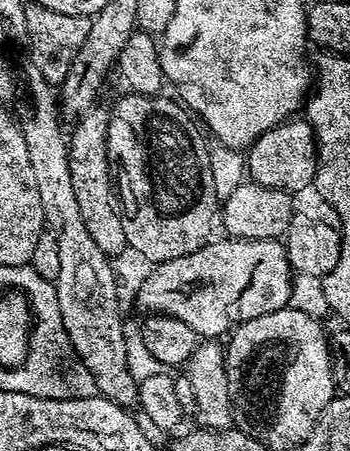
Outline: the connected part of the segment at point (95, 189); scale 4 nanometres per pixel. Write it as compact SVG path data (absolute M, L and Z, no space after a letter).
M94 104L76 119L77 127L68 135L69 167L71 168L71 188L75 188L75 200L79 200L79 213L83 216L83 224L87 224L87 232L91 232L91 240L99 244L103 253L116 256L126 249L125 218L117 207L117 194L113 191L115 178L109 175L111 163L107 152L107 124L110 107Z

